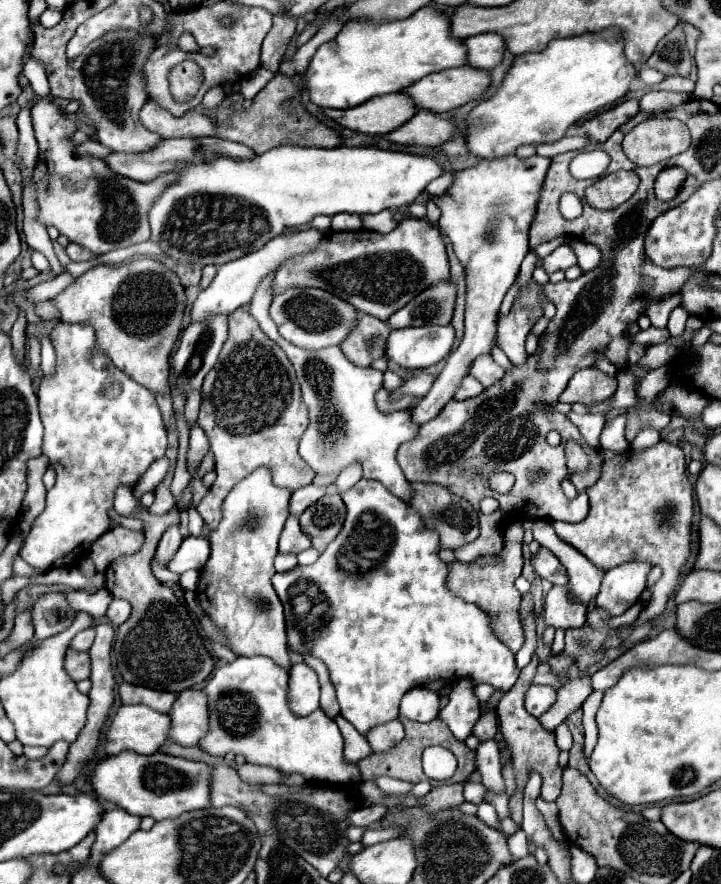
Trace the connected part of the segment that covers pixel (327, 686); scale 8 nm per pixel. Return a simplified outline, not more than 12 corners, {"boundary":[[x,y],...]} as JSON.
{"boundary":[[304,656],[320,680],[320,710],[336,718],[338,702],[328,670],[320,660]]}

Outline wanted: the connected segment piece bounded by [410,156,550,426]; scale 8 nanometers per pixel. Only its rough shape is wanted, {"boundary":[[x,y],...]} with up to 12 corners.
{"boundary":[[550,158],[482,160],[430,196],[466,270],[466,322],[410,414],[440,414],[496,344]]}

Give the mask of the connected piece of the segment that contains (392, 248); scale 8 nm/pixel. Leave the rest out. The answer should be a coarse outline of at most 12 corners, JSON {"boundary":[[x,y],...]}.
{"boundary":[[440,230],[324,236],[278,266],[388,322],[448,276]]}

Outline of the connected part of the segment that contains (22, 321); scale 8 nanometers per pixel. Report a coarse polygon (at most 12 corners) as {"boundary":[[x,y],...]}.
{"boundary":[[20,310],[18,320],[10,330],[16,358],[24,362],[26,356],[26,312]]}

